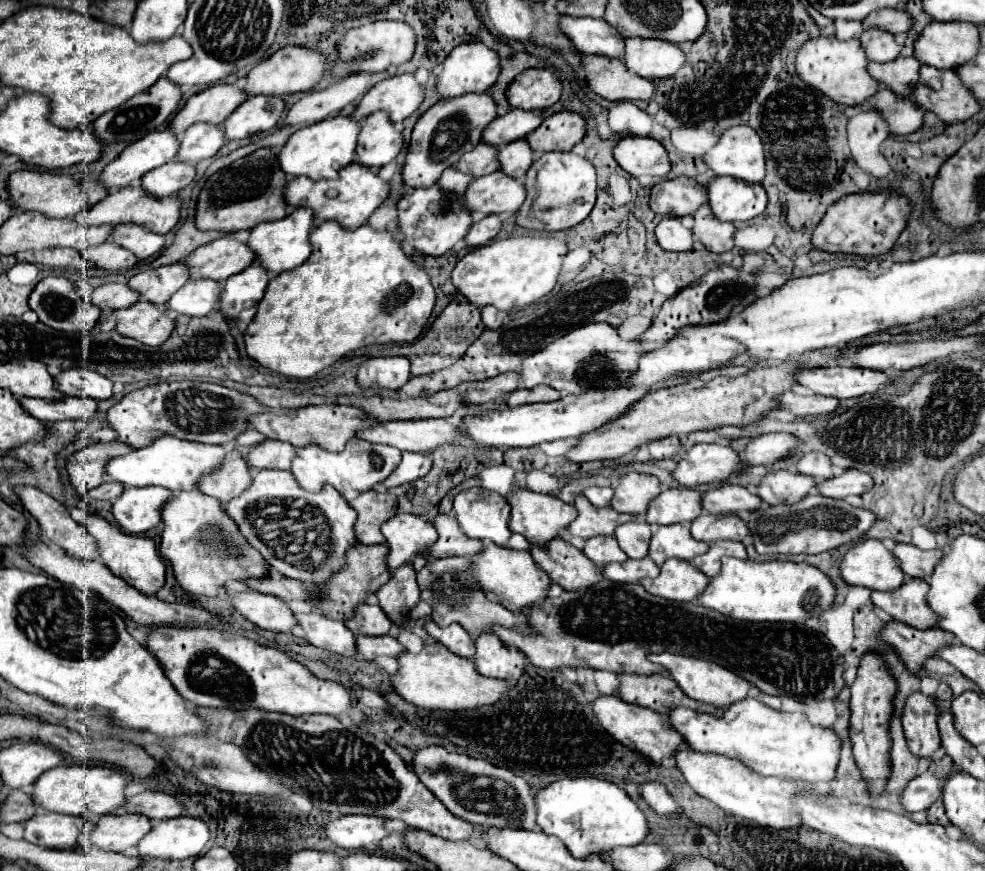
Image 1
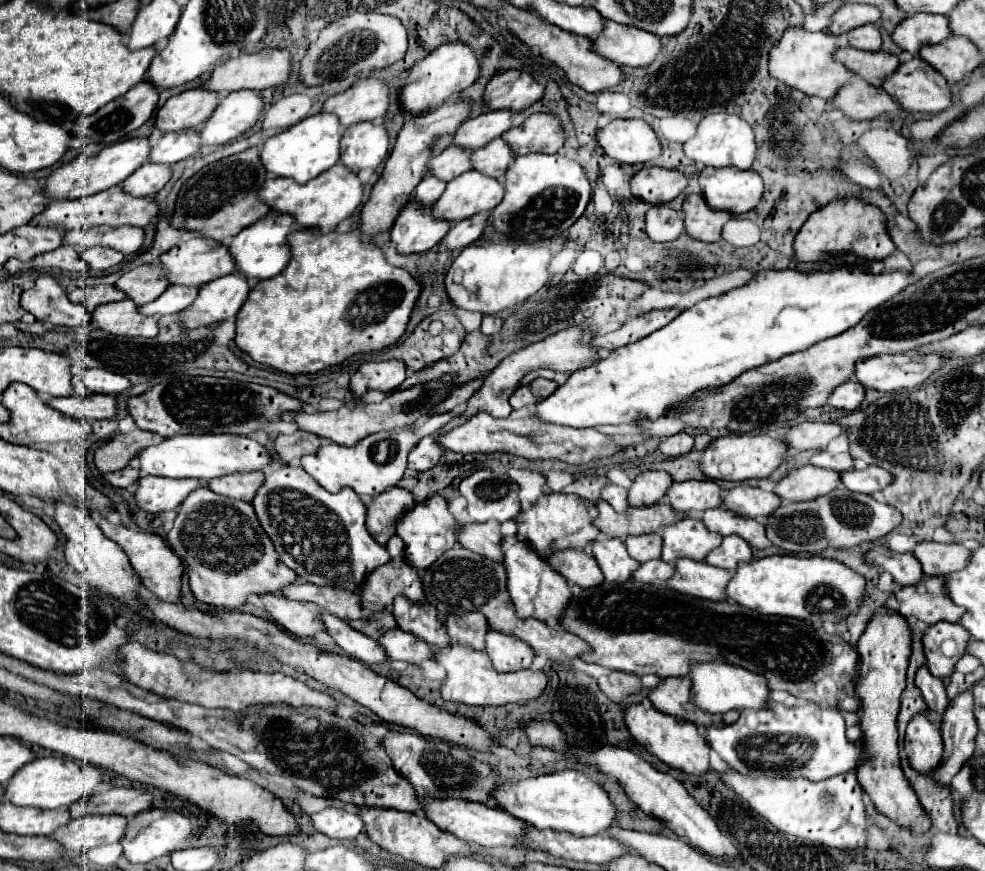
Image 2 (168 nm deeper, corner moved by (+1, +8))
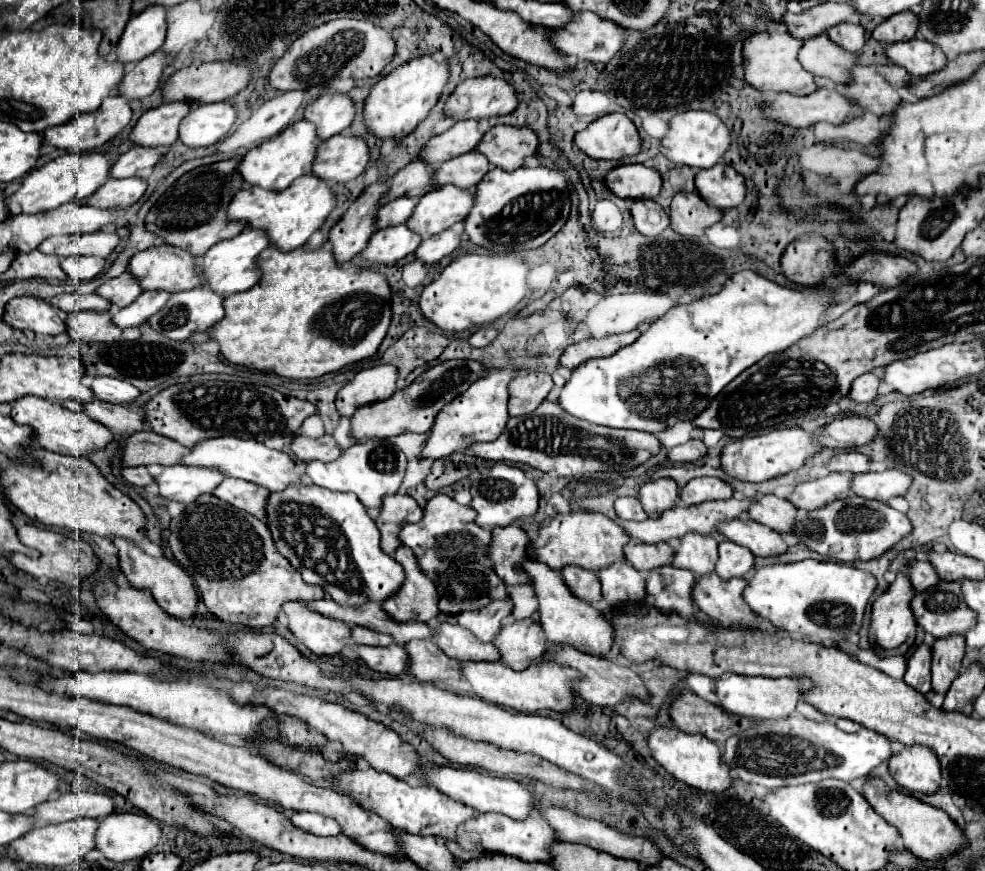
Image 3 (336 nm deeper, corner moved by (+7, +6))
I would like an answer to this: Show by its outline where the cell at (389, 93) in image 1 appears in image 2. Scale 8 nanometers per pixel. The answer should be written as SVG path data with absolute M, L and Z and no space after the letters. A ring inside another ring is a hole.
M377 78L357 80L345 92L329 96L323 102L323 112L335 114L343 128L357 122L379 122L389 106L389 86Z

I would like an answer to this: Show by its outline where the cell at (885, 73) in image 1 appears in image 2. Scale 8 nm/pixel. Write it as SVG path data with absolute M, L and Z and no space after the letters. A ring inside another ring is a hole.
M839 46L839 50L835 50L835 60L847 66L853 74L863 78L871 86L881 86L883 78L891 74L895 66L899 66L897 56L889 52L883 50L865 52L865 50L855 50L851 46Z

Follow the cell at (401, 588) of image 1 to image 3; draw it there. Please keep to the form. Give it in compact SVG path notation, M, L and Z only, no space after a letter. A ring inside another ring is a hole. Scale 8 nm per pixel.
M431 620L427 622L433 632L435 632L435 644L449 656L457 658L461 662L497 662L499 660L499 650L489 642L479 642L475 636L471 636L469 630L449 624L449 622L439 622Z

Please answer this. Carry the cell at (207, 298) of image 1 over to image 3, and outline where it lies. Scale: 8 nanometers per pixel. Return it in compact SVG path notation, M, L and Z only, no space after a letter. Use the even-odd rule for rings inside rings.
M147 290L143 292L133 304L129 304L127 308L121 308L113 322L119 326L119 328L129 328L129 326L139 326L143 322L149 320L149 316L153 316L157 310L161 310L167 300L169 300L169 292L163 292L163 290Z

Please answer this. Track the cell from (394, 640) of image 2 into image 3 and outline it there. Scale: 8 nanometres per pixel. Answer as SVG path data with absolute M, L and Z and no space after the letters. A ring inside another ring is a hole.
M431 638L413 640L405 644L409 656L407 672L421 682L441 682L447 678L461 678L461 662L443 654Z

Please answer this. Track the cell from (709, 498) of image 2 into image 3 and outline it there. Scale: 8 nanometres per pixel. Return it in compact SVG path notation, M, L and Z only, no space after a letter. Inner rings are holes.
M693 478L685 488L679 490L683 504L701 504L705 500L729 500L733 488L719 478Z

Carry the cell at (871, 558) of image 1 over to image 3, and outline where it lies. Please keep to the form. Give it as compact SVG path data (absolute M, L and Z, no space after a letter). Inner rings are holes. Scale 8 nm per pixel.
M913 560L913 562L909 562L907 574L909 574L909 580L911 580L913 588L919 590L919 592L923 592L929 586L939 582L937 572L933 570L933 566L927 560Z

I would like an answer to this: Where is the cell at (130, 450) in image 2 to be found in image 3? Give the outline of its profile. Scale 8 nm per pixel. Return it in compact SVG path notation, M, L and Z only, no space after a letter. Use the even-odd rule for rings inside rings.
M141 430L127 438L121 456L121 466L173 466L185 452L189 452L189 448L177 444L175 440L159 436L153 430Z

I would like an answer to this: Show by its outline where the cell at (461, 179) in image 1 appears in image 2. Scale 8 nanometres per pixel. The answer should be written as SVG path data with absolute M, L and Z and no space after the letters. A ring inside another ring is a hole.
M425 176L423 182L419 182L419 186L413 190L413 194L411 194L411 202L415 202L415 204L421 206L421 208L431 206L431 204L443 194L443 190L445 190L443 180Z

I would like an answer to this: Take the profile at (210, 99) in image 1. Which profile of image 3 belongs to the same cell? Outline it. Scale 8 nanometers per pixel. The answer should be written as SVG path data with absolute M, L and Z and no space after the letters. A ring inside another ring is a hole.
M163 102L159 108L147 110L131 132L131 140L139 146L171 146L179 140L179 126L193 110L191 102Z

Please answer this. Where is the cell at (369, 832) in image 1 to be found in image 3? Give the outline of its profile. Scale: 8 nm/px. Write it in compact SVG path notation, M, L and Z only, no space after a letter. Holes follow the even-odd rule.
M295 812L291 816L291 822L297 828L311 832L315 836L337 836L337 834L341 834L341 826L335 820L321 816L321 814L315 814L315 812Z

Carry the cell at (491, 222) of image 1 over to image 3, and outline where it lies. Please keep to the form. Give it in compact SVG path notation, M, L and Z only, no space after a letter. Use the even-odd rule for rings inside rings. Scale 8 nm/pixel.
M449 228L441 234L435 234L427 240L423 240L421 246L415 250L415 256L425 264L435 264L441 258L449 256L451 252L455 252L459 248L459 242L461 242L461 234L455 232L453 228Z

